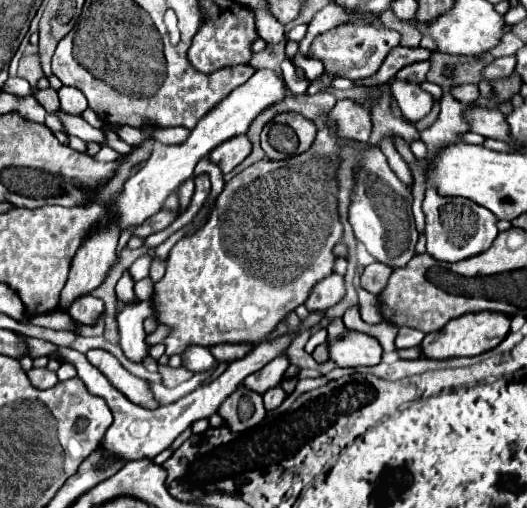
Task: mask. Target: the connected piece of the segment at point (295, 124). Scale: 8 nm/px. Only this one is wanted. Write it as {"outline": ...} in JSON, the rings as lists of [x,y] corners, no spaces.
{"outline":[[[282,113],[282,115],[278,115],[274,119],[274,123],[288,125],[296,133],[296,137],[298,137],[298,149],[296,149],[296,153],[304,153],[312,145],[314,137],[316,137],[316,125],[314,125],[314,121],[306,119],[304,115]]]}

